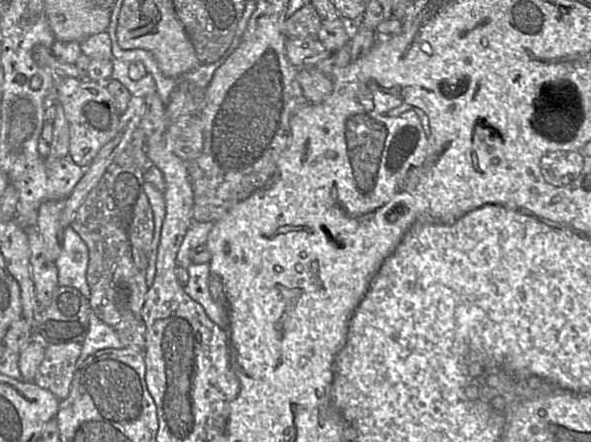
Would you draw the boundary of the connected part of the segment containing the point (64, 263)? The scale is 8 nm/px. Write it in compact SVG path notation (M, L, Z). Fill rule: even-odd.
M71 228L64 230L63 247L57 260L59 286L77 289L90 299L91 292L86 279L89 255L88 248L81 237Z

